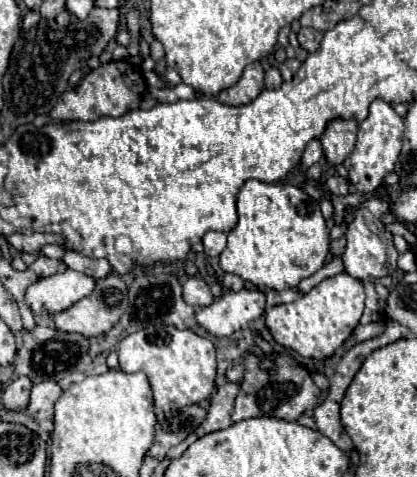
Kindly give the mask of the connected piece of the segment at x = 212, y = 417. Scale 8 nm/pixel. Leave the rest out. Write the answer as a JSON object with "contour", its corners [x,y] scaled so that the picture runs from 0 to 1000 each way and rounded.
{"contour":[[[532,805],[523,809],[518,826],[504,834],[504,855],[499,855],[499,872],[489,881],[489,889],[480,889],[480,897],[470,897],[460,910],[451,910],[446,922],[436,922],[427,935],[403,943],[403,960],[427,960],[460,927],[470,927],[475,918],[547,897],[556,889],[552,868],[561,855],[561,834],[571,826],[571,805]]]}

